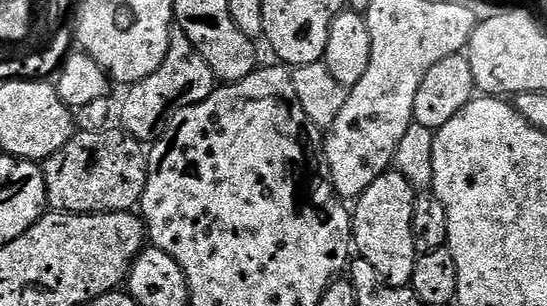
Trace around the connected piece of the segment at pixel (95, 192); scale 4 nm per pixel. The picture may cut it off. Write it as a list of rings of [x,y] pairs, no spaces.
[[[80,129],[52,158],[42,163],[47,185],[47,205],[65,214],[131,212],[142,203],[147,183],[148,151],[122,129]]]

